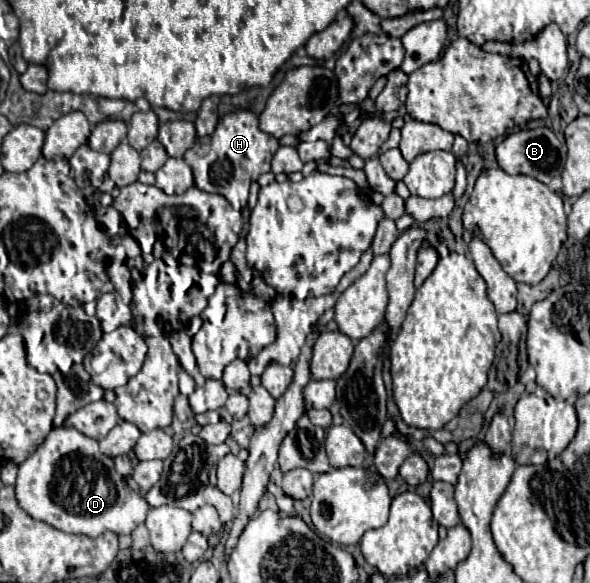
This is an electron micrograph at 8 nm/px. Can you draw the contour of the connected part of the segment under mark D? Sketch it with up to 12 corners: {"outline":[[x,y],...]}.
{"outline":[[54,427],[16,497],[66,533],[130,533],[150,505],[98,441]]}

